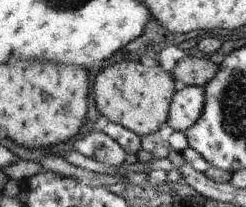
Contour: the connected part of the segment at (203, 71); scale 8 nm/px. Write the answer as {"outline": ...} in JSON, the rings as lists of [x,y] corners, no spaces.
{"outline":[[[187,54],[177,62],[172,74],[175,81],[183,82],[188,86],[204,87],[219,70],[219,64],[209,60],[209,57],[196,58]]]}

